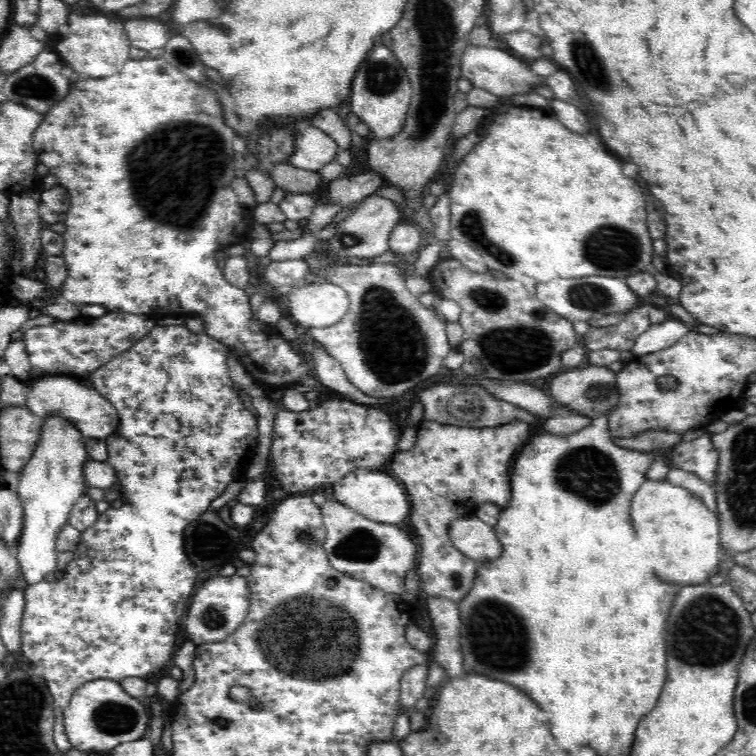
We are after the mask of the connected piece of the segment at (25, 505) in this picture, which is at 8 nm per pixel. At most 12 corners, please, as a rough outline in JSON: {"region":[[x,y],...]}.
{"region":[[44,418],[19,472],[21,585],[57,566],[56,535],[86,492],[83,434]]}

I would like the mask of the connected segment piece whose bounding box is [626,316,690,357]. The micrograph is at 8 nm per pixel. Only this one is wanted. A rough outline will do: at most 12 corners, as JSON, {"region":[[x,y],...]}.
{"region":[[666,317],[639,334],[626,357],[642,357],[676,344],[689,331]]}

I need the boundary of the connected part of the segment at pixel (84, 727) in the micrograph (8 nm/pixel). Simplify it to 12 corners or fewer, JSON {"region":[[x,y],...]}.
{"region":[[108,678],[65,708],[74,749],[112,753],[147,737],[143,699]]}

